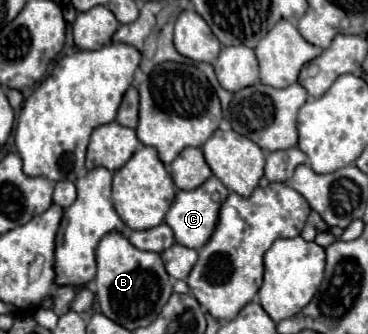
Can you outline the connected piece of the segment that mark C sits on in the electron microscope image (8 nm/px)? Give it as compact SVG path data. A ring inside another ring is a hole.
M208 178L202 186L198 186L196 190L180 190L176 194L176 200L172 202L168 214L166 214L166 224L174 230L174 238L178 244L186 246L186 248L194 248L194 250L200 250L212 236L216 224L218 224L218 212L220 212L220 206L224 204L228 196L228 188L216 178Z

